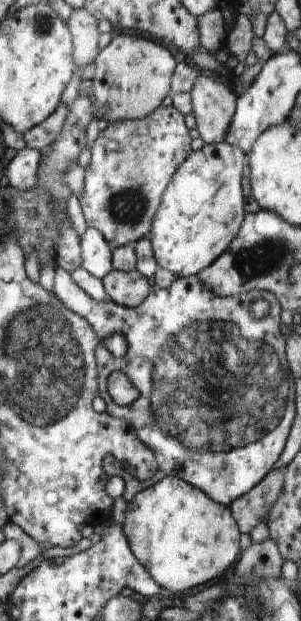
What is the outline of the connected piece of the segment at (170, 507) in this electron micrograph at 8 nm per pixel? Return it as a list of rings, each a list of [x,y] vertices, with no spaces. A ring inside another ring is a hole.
[[[176,476],[163,477],[157,484],[142,490],[128,503],[126,522],[123,524],[130,550],[152,580],[164,588],[172,597],[180,597],[192,588],[210,584],[212,580],[227,574],[231,566],[237,564],[242,549],[240,537],[242,532],[234,520],[229,507],[217,504],[202,490],[187,484]]]

